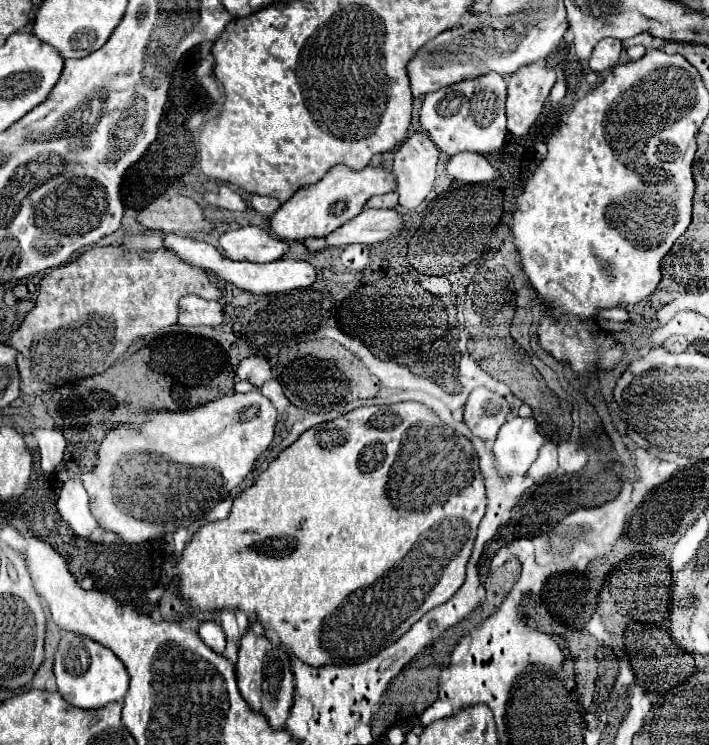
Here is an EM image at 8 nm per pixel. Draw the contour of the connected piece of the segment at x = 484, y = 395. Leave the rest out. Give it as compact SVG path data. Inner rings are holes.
M478 387L470 393L466 401L464 423L476 437L488 441L496 437L508 413L510 413L510 405L502 395Z

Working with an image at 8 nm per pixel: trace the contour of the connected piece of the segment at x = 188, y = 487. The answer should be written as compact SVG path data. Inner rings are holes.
M252 389L250 393L232 393L194 409L138 409L134 415L140 415L140 421L120 423L106 433L98 449L98 461L82 481L90 495L90 511L96 521L106 531L116 533L124 543L136 545L172 535L178 527L188 527L194 515L200 513L200 517L204 517L214 505L228 497L228 493L232 493L248 475L262 451L272 443L276 425L276 409L258 389ZM148 479L170 479L170 485L148 487ZM148 505L158 507L158 519L150 515Z

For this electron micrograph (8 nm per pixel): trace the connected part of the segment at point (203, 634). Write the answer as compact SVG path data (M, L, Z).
M214 621L202 623L200 629L198 629L198 635L200 635L200 639L202 639L212 651L216 651L216 653L222 653L222 651L224 651L224 647L226 647L226 637L224 637L224 631L222 631L222 627L220 627L218 623L214 623Z

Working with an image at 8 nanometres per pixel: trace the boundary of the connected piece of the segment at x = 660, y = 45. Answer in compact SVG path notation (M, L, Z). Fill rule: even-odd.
M640 33L638 37L624 39L624 41L622 41L624 47L630 47L630 45L644 45L646 49L664 49L668 43L676 43L676 41L670 41L670 39L658 39L658 37L652 37L650 33Z

